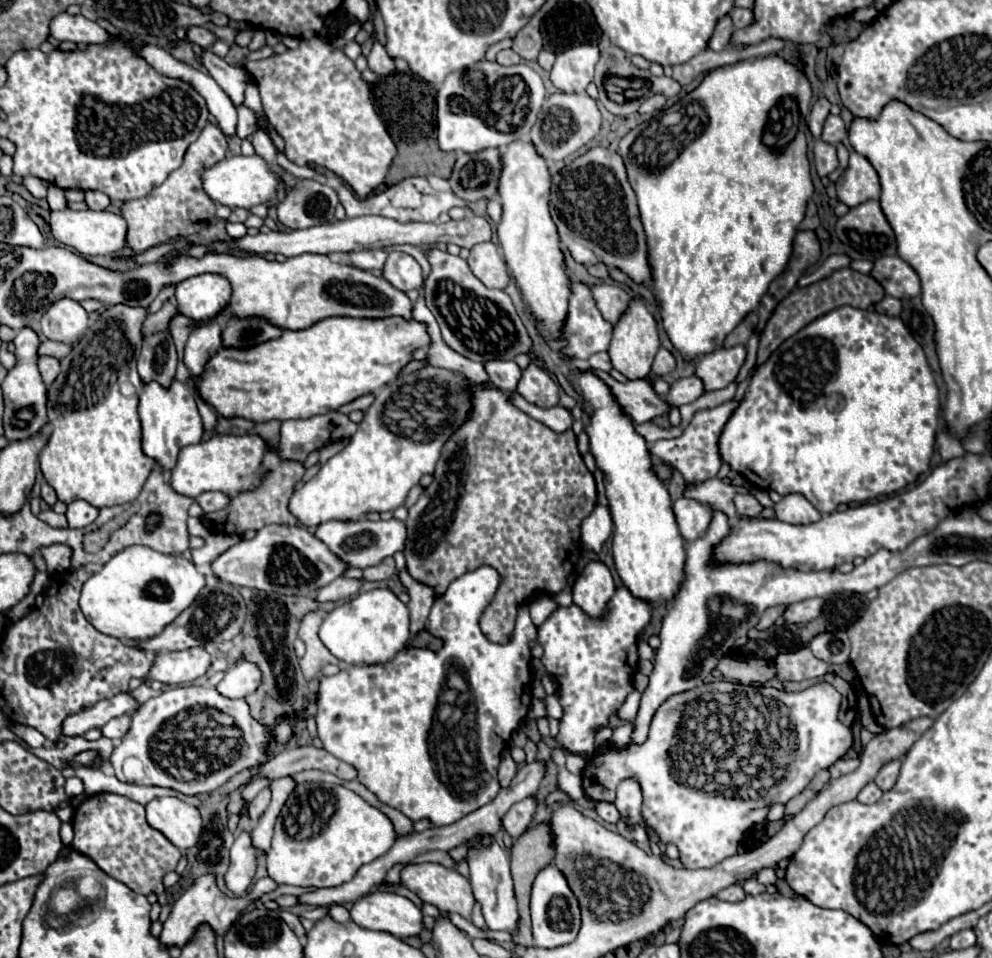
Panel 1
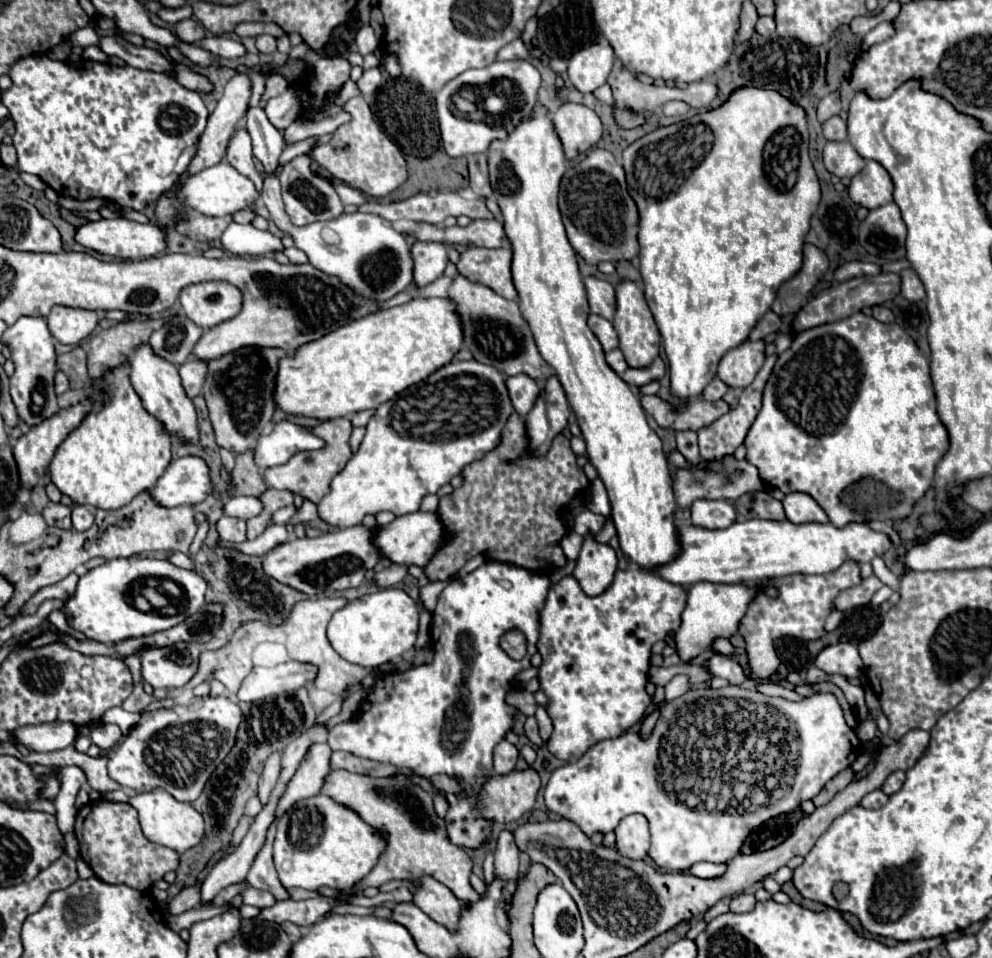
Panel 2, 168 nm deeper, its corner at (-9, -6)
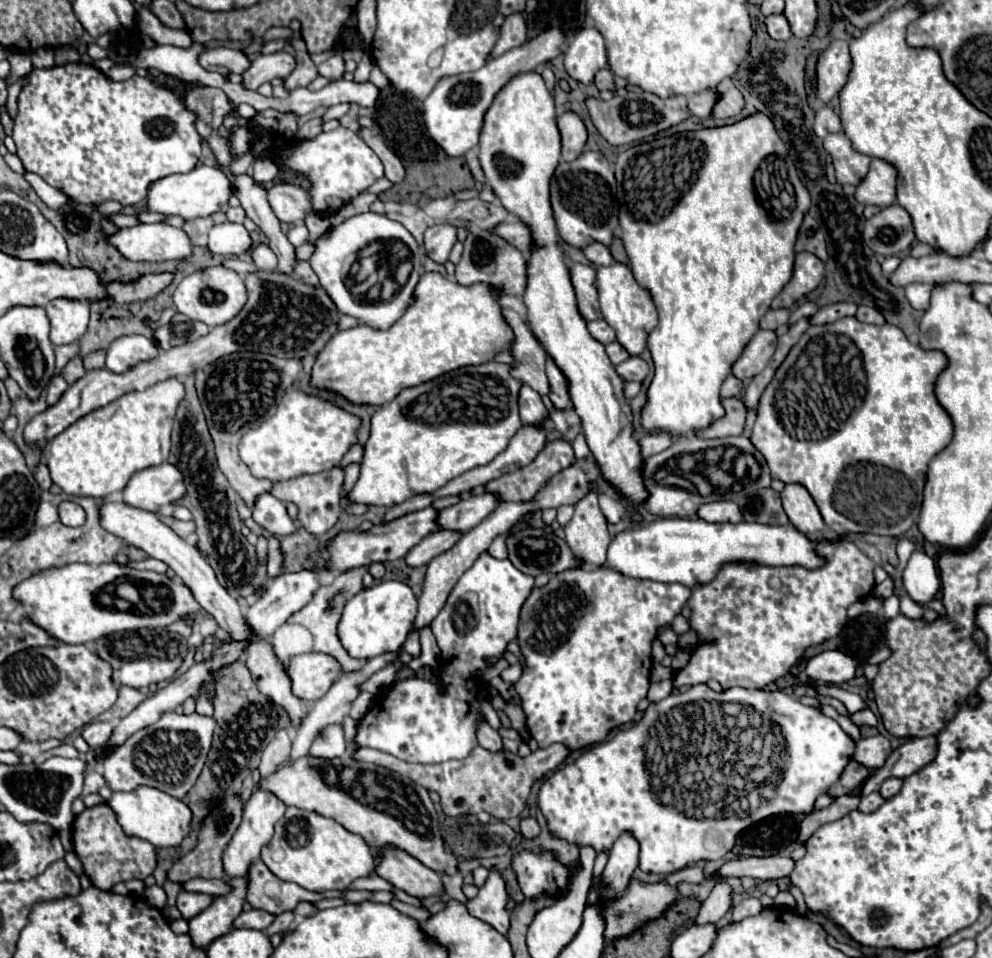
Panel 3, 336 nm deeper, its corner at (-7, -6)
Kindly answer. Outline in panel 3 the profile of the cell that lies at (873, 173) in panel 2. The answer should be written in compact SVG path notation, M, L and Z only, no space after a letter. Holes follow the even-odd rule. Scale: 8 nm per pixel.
M873 158L867 176L861 180L861 184L855 190L855 200L861 204L873 204L879 208L891 206L895 202L895 182L897 172L891 164Z

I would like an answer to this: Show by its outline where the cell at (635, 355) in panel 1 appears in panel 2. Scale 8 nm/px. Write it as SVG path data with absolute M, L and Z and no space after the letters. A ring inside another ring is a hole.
M623 280L615 286L615 318L613 318L613 328L619 334L619 348L625 354L625 360L631 368L645 368L653 362L653 358L659 354L659 344L661 344L661 334L657 330L657 324L653 320L653 314L645 302L643 290L631 282Z

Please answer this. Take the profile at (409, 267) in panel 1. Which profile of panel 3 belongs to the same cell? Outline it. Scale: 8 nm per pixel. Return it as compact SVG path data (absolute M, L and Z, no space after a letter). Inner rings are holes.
M437 224L427 228L423 240L423 252L437 264L447 262L449 252L457 240L457 230L451 224Z

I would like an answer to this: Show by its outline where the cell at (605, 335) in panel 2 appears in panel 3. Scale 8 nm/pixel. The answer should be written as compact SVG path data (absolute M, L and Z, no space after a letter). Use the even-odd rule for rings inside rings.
M605 320L589 322L589 324L587 324L587 328L589 328L591 336L593 336L597 342L601 342L603 346L607 346L607 344L615 342L615 330L613 330Z

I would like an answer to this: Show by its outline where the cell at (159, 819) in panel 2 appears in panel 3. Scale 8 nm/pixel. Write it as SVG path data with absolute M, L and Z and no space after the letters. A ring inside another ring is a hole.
M139 786L131 792L113 792L113 796L107 804L115 810L117 820L125 834L143 838L143 840L151 842L155 848L179 846L191 830L193 814L191 814L189 806L183 804L181 800L177 800L161 790L149 788L149 786Z

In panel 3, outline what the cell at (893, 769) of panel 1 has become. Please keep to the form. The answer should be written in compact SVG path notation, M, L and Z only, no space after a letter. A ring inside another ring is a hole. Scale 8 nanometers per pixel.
M887 778L887 780L881 784L879 794L881 794L883 798L891 798L891 796L895 796L895 794L901 790L901 784L903 784L903 780L899 780L899 778Z

